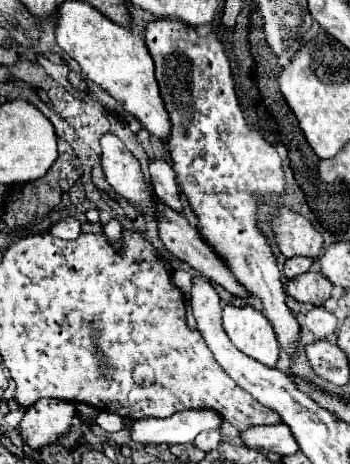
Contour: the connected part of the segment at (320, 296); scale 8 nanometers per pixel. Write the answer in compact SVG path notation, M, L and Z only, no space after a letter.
M306 272L286 282L286 290L296 302L312 306L322 306L330 298L332 288L334 286L330 286L330 282L326 282L326 278L322 278L320 272Z

